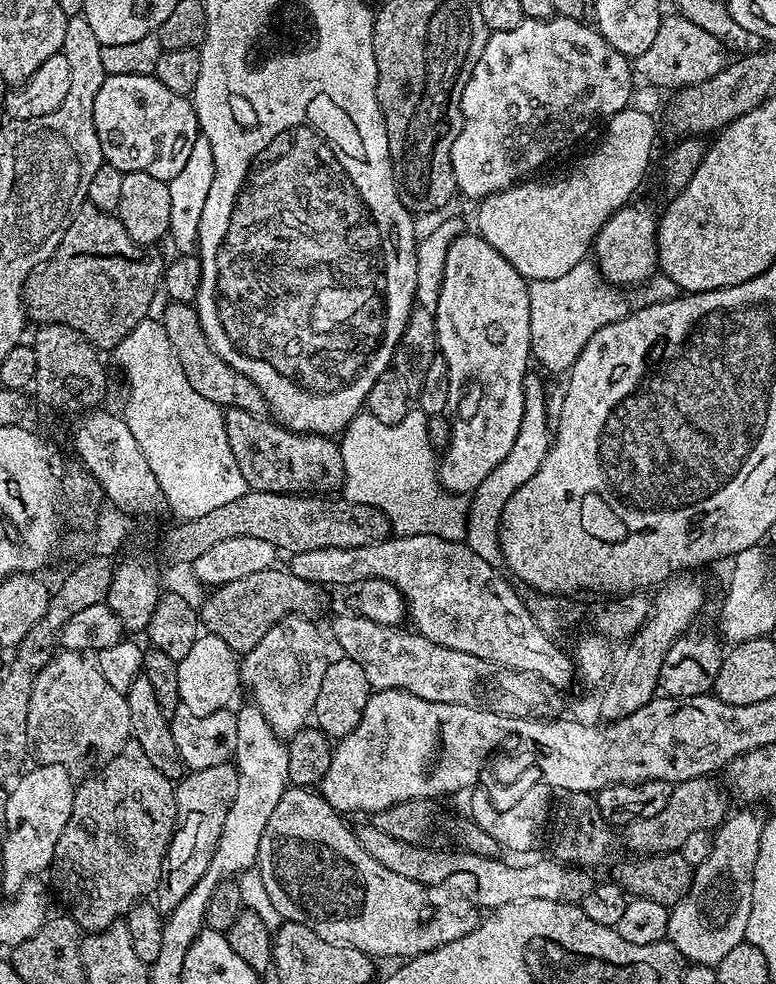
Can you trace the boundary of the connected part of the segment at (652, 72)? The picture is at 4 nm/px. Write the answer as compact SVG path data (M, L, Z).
M677 14L665 15L659 24L657 37L645 54L635 57L635 73L645 83L659 90L679 90L698 85L718 74L728 62L728 50L724 43Z

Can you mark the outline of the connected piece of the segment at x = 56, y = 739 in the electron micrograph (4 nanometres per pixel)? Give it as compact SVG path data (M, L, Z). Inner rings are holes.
M57 651L46 662L46 666L42 666L30 690L30 704L26 710L26 734L31 755L37 756L35 759L39 763L57 764L73 774L91 773L101 762L117 756L125 744L129 743L132 723L127 695L114 690L114 686L106 682L102 670L98 670L95 655L87 652Z

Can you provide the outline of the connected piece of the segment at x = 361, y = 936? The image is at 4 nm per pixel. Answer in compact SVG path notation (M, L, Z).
M289 786L282 798L278 798L278 806L274 806L274 814L270 814L266 830L262 830L254 868L260 873L262 886L266 886L266 894L270 894L270 902L274 902L274 910L278 910L281 918L314 930L314 934L326 942L362 950L373 958L411 958L426 954L438 946L446 946L446 942L454 942L454 938L462 938L462 934L470 934L470 930L476 928L478 915L472 899L475 896L477 899L478 889L470 874L450 874L450 878L441 884L427 886L402 878L402 874L386 870L378 858L370 858L367 850L360 845L359 835L351 832L344 820L347 819L311 787Z

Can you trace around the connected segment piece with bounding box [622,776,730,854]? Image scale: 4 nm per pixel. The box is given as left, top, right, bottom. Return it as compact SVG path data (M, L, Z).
M712 776L690 778L681 784L672 785L670 802L650 818L638 818L623 825L624 840L628 843L629 853L655 854L657 852L679 852L683 842L697 830L715 830L724 823L729 815L730 796Z

